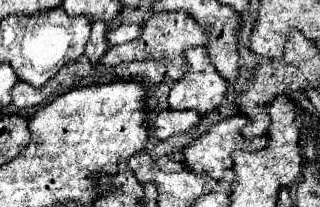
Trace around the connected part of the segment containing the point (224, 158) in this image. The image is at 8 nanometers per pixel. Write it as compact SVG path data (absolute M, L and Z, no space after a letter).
M236 115L236 117L228 117L216 125L210 127L208 133L204 133L202 137L190 141L186 147L184 147L184 161L186 165L196 171L196 173L206 173L210 175L212 179L220 181L220 175L224 175L226 169L232 169L232 153L238 151L238 149L244 149L244 151L256 151L256 149L264 149L266 147L266 137L256 137L256 139L244 139L242 137L242 127L248 125L248 119L244 115Z

